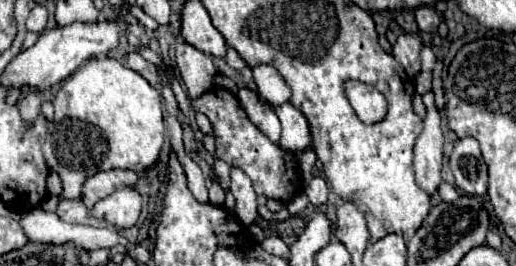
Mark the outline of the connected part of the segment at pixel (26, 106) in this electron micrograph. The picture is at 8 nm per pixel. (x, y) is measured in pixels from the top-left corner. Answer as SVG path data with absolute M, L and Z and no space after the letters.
M31 89L31 91L19 101L19 109L21 109L21 117L23 117L25 121L31 121L31 119L35 119L35 117L39 115L39 111L41 111L41 97L37 95L35 89Z

